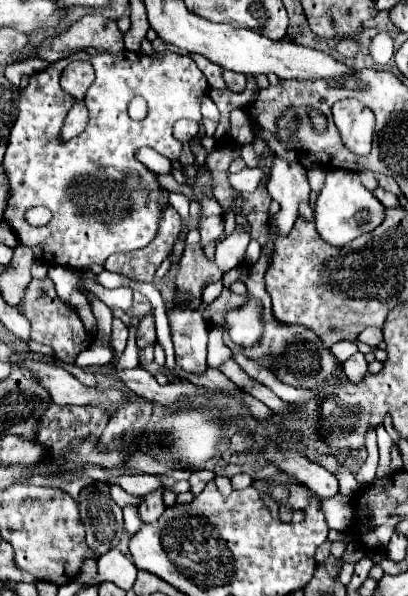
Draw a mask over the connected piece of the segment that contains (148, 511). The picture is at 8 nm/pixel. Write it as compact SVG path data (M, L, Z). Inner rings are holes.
M158 487L156 491L150 491L148 495L144 495L144 501L138 507L142 521L156 521L164 513L162 493L164 493L164 487Z

